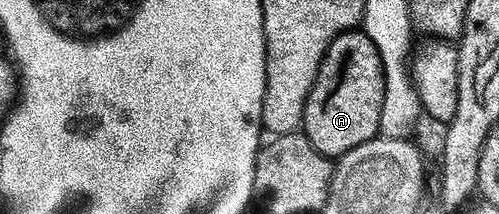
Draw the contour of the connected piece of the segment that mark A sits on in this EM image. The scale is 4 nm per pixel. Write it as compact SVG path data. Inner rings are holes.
M364 30L341 32L329 44L325 57L321 60L319 70L315 74L315 82L305 99L305 108L301 111L301 128L305 137L330 158L341 156L347 150L373 139L381 132L381 115L383 114L383 62L379 58L379 50L375 50L375 42L367 38Z

